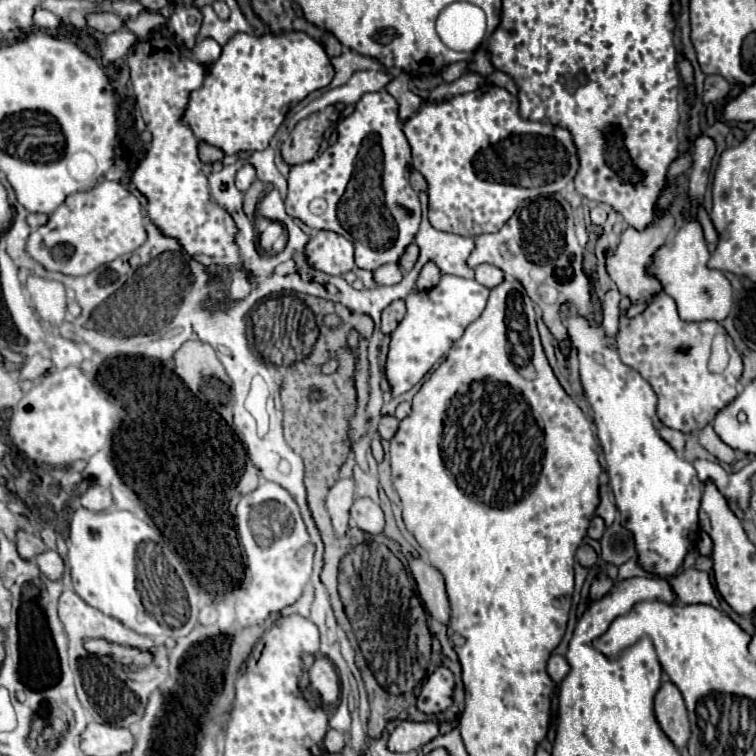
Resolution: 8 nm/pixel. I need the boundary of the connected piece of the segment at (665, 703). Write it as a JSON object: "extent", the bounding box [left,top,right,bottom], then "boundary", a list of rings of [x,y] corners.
{"extent":[654,682,690,748],"boundary":[[[666,682],[654,696],[654,716],[662,728],[662,732],[670,738],[676,748],[684,748],[690,738],[690,724],[684,706],[684,698],[680,690]]]}

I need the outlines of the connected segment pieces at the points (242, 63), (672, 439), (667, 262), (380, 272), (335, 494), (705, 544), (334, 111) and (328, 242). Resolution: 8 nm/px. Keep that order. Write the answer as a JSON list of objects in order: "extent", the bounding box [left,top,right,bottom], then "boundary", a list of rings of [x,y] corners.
[{"extent":[184,32,334,156],"boundary":[[[240,32],[224,44],[216,64],[208,68],[202,88],[192,92],[184,120],[188,122],[198,140],[222,148],[224,154],[228,156],[234,156],[238,152],[266,150],[270,140],[282,126],[286,114],[290,112],[292,104],[304,100],[310,92],[326,88],[332,76],[334,68],[330,64],[328,54],[314,38],[310,38],[304,32],[280,32],[280,34],[266,32],[262,36]]]},{"extent":[658,426,684,454],"boundary":[[[662,426],[658,432],[660,432],[660,436],[662,436],[678,454],[682,454],[682,450],[684,450],[684,434],[682,434],[682,432],[672,430],[672,428],[666,428],[666,426]]]},{"extent":[650,220,732,322],"boundary":[[[696,220],[686,222],[684,228],[678,230],[672,246],[662,246],[654,254],[654,262],[650,272],[662,282],[666,294],[670,294],[678,304],[678,314],[682,320],[716,320],[722,322],[732,304],[732,286],[720,270],[710,270],[708,264],[708,248],[702,236],[702,228]]]},{"extent":[374,264,402,286],"boundary":[[[384,264],[382,268],[374,270],[374,280],[376,280],[376,284],[390,286],[390,284],[394,284],[394,280],[402,280],[402,270],[398,264]]]},{"extent":[326,478,356,536],"boundary":[[[340,478],[328,492],[326,508],[330,512],[332,526],[338,536],[344,536],[348,530],[348,512],[354,502],[354,488],[356,488],[354,478]]]},{"extent":[697,530,713,556],"boundary":[[[702,530],[698,532],[697,548],[701,556],[710,556],[713,543],[711,538]]]},{"extent":[280,104,342,166],"boundary":[[[340,104],[338,106],[328,106],[326,110],[300,120],[280,146],[282,160],[288,166],[310,162],[320,148],[324,130],[330,124],[334,124],[334,120],[340,118],[340,110],[342,110]]]},{"extent":[306,230,354,276],"boundary":[[[320,230],[306,246],[308,264],[332,276],[346,274],[354,268],[354,246],[336,232]]]}]

